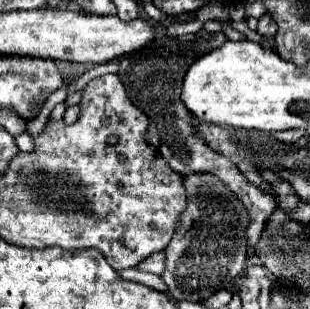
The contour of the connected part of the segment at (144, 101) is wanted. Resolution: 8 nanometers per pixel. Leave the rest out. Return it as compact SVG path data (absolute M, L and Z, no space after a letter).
M200 29L194 35L180 35L180 37L164 35L162 39L152 41L146 49L140 49L136 53L122 57L118 75L126 87L128 99L138 109L142 109L150 117L150 121L154 121L160 133L160 153L170 163L170 167L184 177L192 173L212 173L220 177L220 181L224 181L224 185L228 185L228 189L232 189L248 209L248 215L250 215L250 225L246 229L248 263L244 269L248 271L248 267L252 267L256 261L256 241L260 241L260 233L264 231L264 225L272 215L272 209L276 209L276 201L274 197L268 197L268 193L260 193L256 185L248 185L248 181L240 177L240 171L236 169L236 165L232 165L232 161L228 161L228 157L220 157L220 153L212 153L212 149L208 149L208 145L204 145L204 141L196 137L196 117L188 113L186 105L180 99L182 81L188 67L198 57L220 47L222 43L224 43L224 33L208 33L206 29Z

